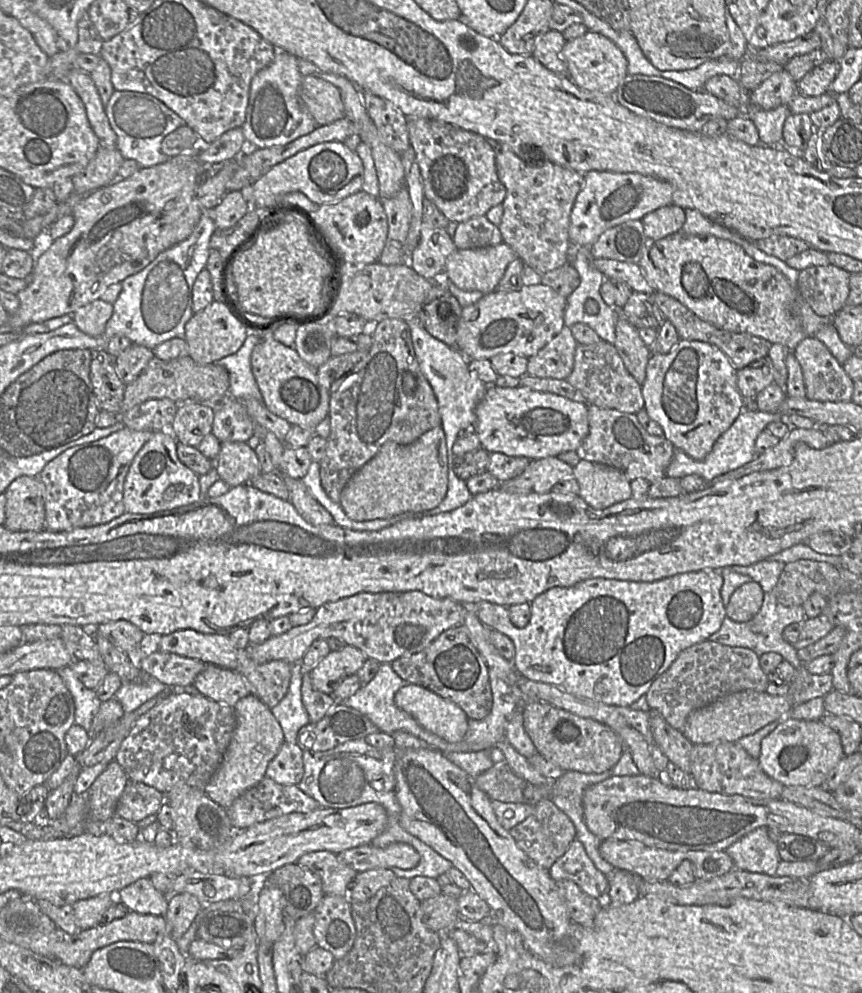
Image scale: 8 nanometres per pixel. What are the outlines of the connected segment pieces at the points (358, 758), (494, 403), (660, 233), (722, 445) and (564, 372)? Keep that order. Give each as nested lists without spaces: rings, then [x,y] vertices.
[[[364,739],[351,740],[327,751],[304,751],[304,773],[297,787],[316,801],[320,808],[344,809],[372,802],[380,804],[387,814],[387,827],[371,841],[370,845],[377,848],[384,848],[393,843],[405,843],[412,846],[420,856],[417,866],[409,870],[400,868],[391,868],[390,870],[397,877],[408,880],[418,876],[436,879],[453,866],[447,859],[401,827],[401,806],[395,791],[396,758],[397,750],[395,748],[375,748],[368,745]]]
[[[488,385],[475,409],[475,434],[481,447],[489,453],[511,457],[525,457],[531,461],[557,457],[560,453],[576,451],[588,434],[588,405],[548,392],[538,392],[525,387],[503,388]]]
[[[670,204],[648,213],[641,222],[645,236],[650,240],[659,240],[681,231],[685,220],[685,210]]]
[[[744,409],[731,427],[718,438],[711,452],[703,460],[694,460],[683,451],[675,449],[673,458],[666,470],[666,476],[681,479],[695,474],[706,482],[710,482],[718,476],[736,470],[756,458],[755,442],[757,437],[770,423],[780,420],[789,426],[790,415]]]
[[[564,326],[537,354],[528,358],[526,375],[566,380],[573,370],[576,347],[571,328]]]

